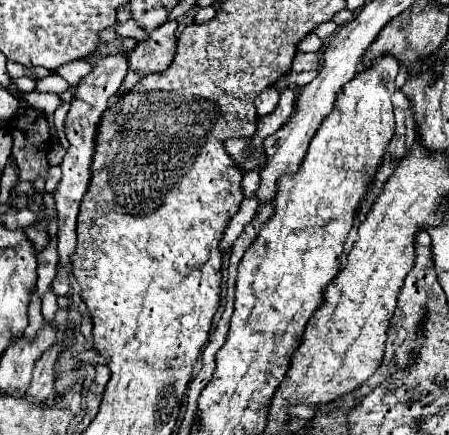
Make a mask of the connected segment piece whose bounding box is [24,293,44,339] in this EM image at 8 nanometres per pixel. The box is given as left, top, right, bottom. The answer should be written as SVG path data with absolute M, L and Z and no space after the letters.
M32 293L32 301L28 307L28 327L24 329L24 333L28 333L26 339L34 339L34 333L42 323L44 323L44 317L40 313L40 297L38 293Z

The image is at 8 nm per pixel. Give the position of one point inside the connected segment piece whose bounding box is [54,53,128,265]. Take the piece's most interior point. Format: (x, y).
(95, 91)

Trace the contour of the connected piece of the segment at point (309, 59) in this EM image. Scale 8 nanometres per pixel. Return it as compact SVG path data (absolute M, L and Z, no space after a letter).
M297 52L291 69L300 73L300 71L312 71L318 67L320 67L320 53Z

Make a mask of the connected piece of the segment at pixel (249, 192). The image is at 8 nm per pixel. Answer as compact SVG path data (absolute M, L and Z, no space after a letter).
M263 166L253 169L243 176L241 187L244 196L252 196L256 193L260 183L260 172Z

